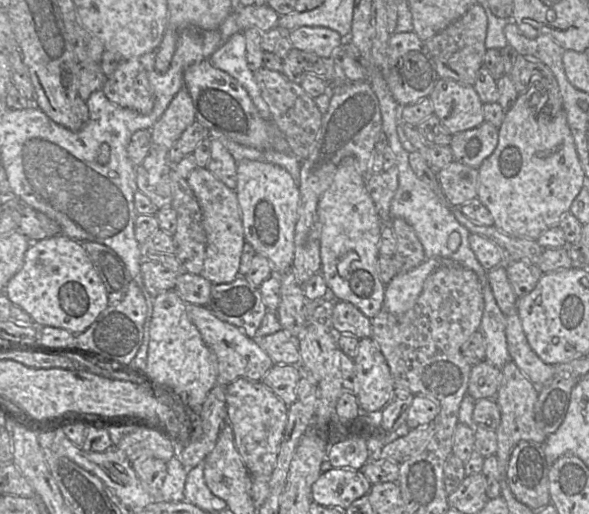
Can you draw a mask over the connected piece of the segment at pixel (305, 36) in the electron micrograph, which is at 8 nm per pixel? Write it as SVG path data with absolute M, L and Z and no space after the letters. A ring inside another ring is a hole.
M300 27L287 32L285 36L288 37L293 48L327 59L346 41L336 31L325 27Z

